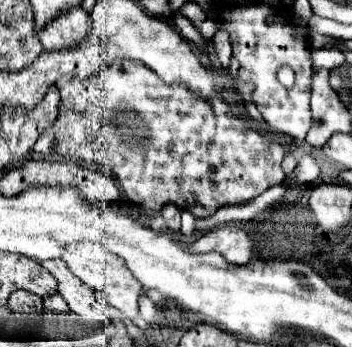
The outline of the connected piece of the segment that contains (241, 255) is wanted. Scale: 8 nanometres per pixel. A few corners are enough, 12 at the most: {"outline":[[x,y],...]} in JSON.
{"outline":[[219,226],[189,246],[247,264],[253,242],[237,226]]}

